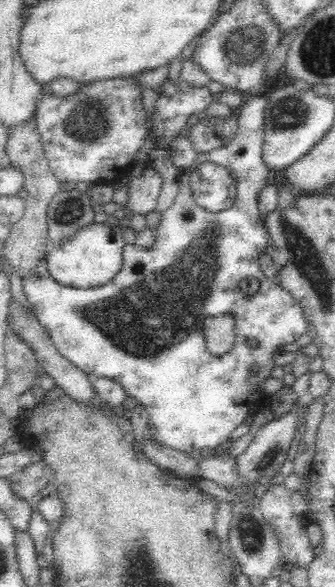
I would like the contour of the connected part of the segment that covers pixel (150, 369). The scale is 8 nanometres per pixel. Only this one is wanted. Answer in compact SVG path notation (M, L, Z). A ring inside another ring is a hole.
M265 92L249 96L239 109L238 128L232 141L210 153L198 153L191 167L181 171L178 177L179 193L172 206L162 213L160 224L155 229L155 243L146 251L135 244L126 244L122 251L122 266L111 281L91 289L60 285L49 273L46 254L35 273L22 281L33 315L55 344L56 350L91 377L118 381L126 389L127 396L133 396L139 405L145 407L149 415L148 432L152 438L177 451L220 450L231 442L233 432L243 426L247 417L270 408L269 394L264 394L263 389L275 367L273 357L279 353L281 346L297 341L310 328L302 305L287 289L266 277L259 261L259 257L270 257L273 243L258 205L259 197L271 184L271 171L264 165L262 157L267 102ZM207 161L225 167L237 186L233 206L218 213L210 213L196 205L190 189L191 173ZM248 277L261 283L253 297L244 295L239 289L240 281ZM229 313L234 321L233 345L223 353L210 355L206 349L203 321ZM249 338L258 341L258 346L249 346ZM253 362L261 364L261 371L255 377L249 377L248 367Z

